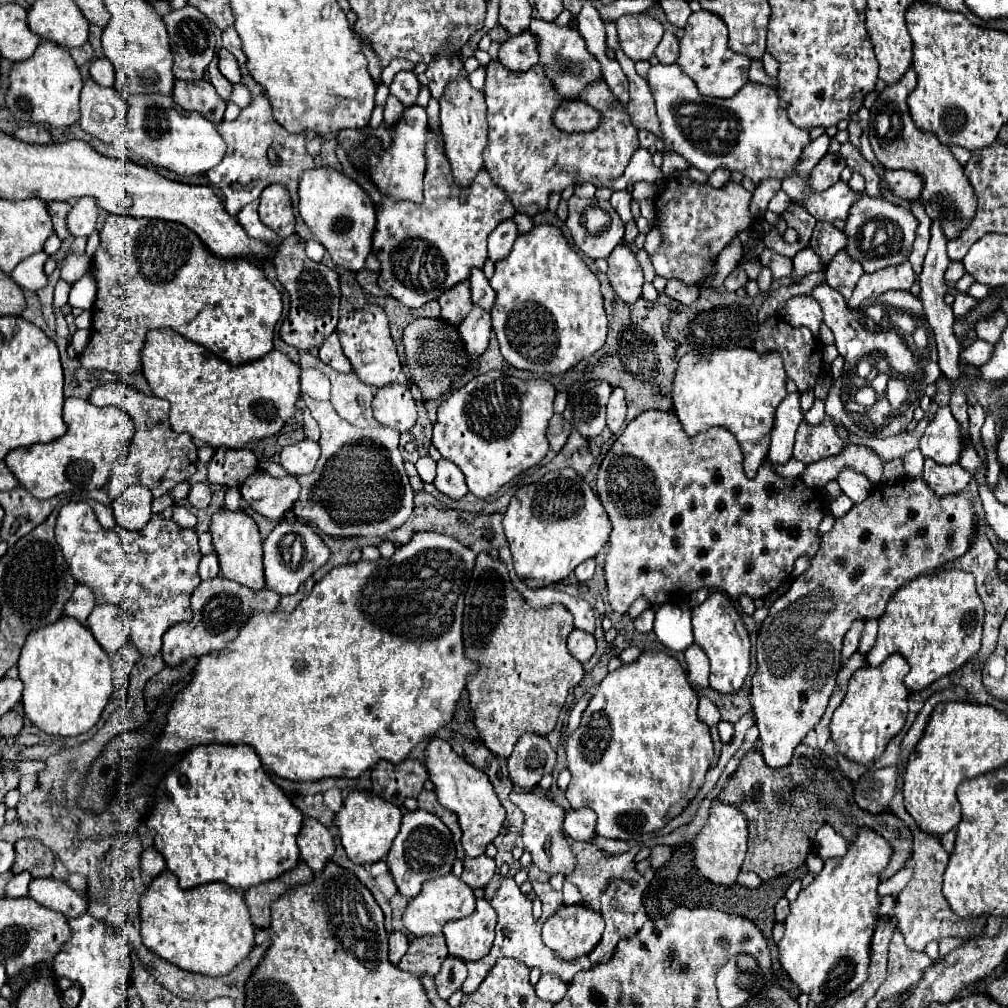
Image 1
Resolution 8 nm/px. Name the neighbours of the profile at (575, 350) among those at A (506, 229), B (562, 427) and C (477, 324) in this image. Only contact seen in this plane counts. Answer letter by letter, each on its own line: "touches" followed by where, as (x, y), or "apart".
A: touches (510, 250)
B: apart
C: touches (491, 320)

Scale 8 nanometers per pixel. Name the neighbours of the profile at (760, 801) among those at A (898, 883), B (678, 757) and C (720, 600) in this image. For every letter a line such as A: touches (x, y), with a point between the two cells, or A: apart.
A: touches (893, 875)
B: apart
C: apart

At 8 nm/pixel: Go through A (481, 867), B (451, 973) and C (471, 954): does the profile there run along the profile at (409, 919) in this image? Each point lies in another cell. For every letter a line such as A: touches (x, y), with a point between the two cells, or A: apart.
A: touches (466, 884)
B: apart
C: touches (462, 916)

